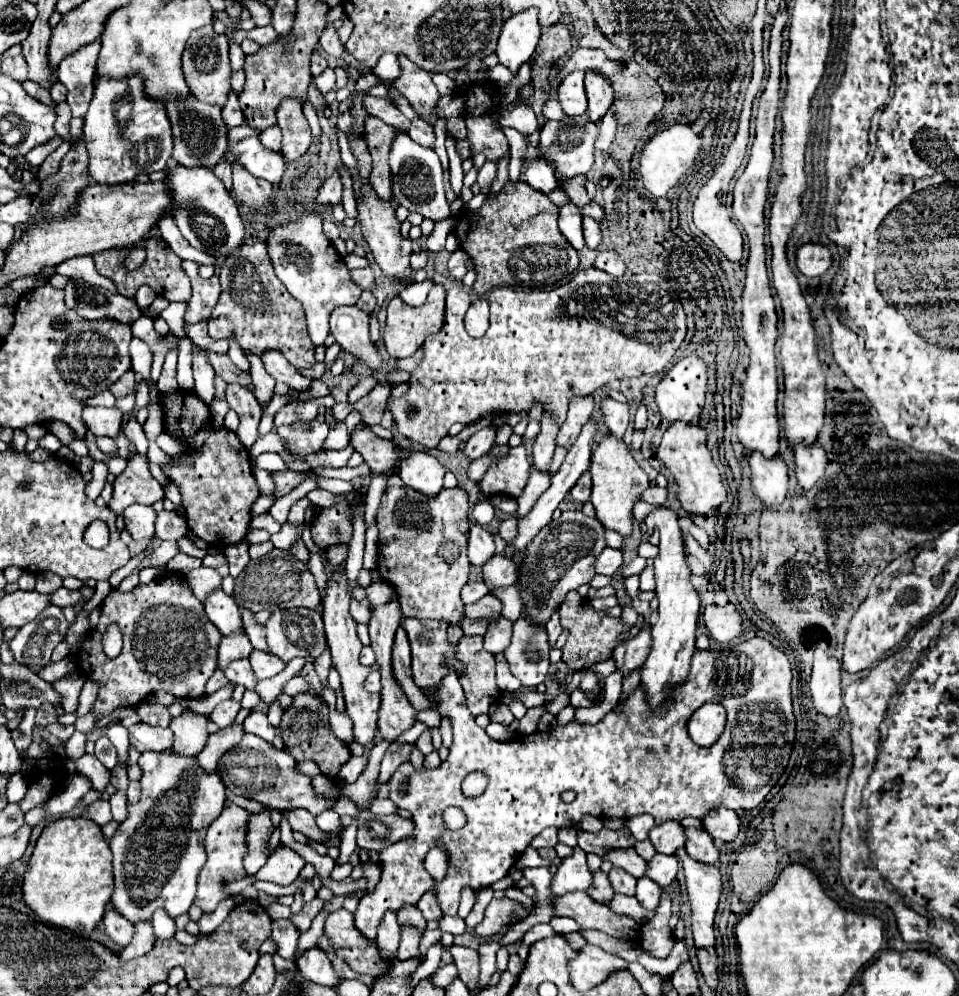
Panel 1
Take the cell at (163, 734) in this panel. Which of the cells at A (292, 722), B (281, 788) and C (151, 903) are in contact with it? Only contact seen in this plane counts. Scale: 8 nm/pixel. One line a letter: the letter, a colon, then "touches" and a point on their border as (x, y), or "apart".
A: apart
B: apart
C: touches (155, 751)

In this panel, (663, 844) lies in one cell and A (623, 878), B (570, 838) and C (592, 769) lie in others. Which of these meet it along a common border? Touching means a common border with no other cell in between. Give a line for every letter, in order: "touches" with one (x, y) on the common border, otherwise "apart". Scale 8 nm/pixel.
A: apart
B: apart
C: touches (666, 822)

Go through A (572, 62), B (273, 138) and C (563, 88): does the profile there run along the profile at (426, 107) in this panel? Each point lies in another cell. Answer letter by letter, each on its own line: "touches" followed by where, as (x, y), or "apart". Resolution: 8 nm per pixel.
A: apart
B: apart
C: apart

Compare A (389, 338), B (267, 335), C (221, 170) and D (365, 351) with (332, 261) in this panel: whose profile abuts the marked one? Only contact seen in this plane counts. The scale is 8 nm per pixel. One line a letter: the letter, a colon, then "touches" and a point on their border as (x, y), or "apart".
A: apart
B: touches (290, 293)
C: apart
D: touches (331, 312)

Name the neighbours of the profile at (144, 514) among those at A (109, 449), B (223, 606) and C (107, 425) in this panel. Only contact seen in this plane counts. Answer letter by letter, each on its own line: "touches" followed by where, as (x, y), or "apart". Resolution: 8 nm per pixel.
A: apart
B: apart
C: apart

